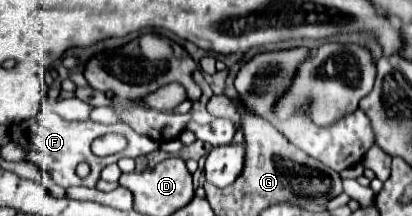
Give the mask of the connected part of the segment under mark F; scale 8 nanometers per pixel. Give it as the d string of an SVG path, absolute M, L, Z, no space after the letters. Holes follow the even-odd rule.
M48 99L44 101L42 105L42 111L40 115L36 115L34 119L30 119L30 127L28 127L28 135L30 135L30 147L26 147L28 151L28 157L30 161L34 161L42 171L48 171L54 181L62 187L70 187L70 185L84 185L84 187L96 187L96 183L100 181L100 171L110 165L110 163L116 163L118 159L122 157L142 157L142 155L148 155L152 151L158 149L158 143L154 139L148 139L144 135L138 135L130 125L118 121L118 123L112 123L112 125L104 125L104 123L94 123L94 121L66 121L62 119L58 113L54 113L50 109L50 103ZM106 133L122 133L126 139L128 139L128 147L112 157L96 157L90 149L92 141L96 137L102 137ZM82 161L88 161L92 171L86 179L80 179L76 175L76 165L82 163Z

